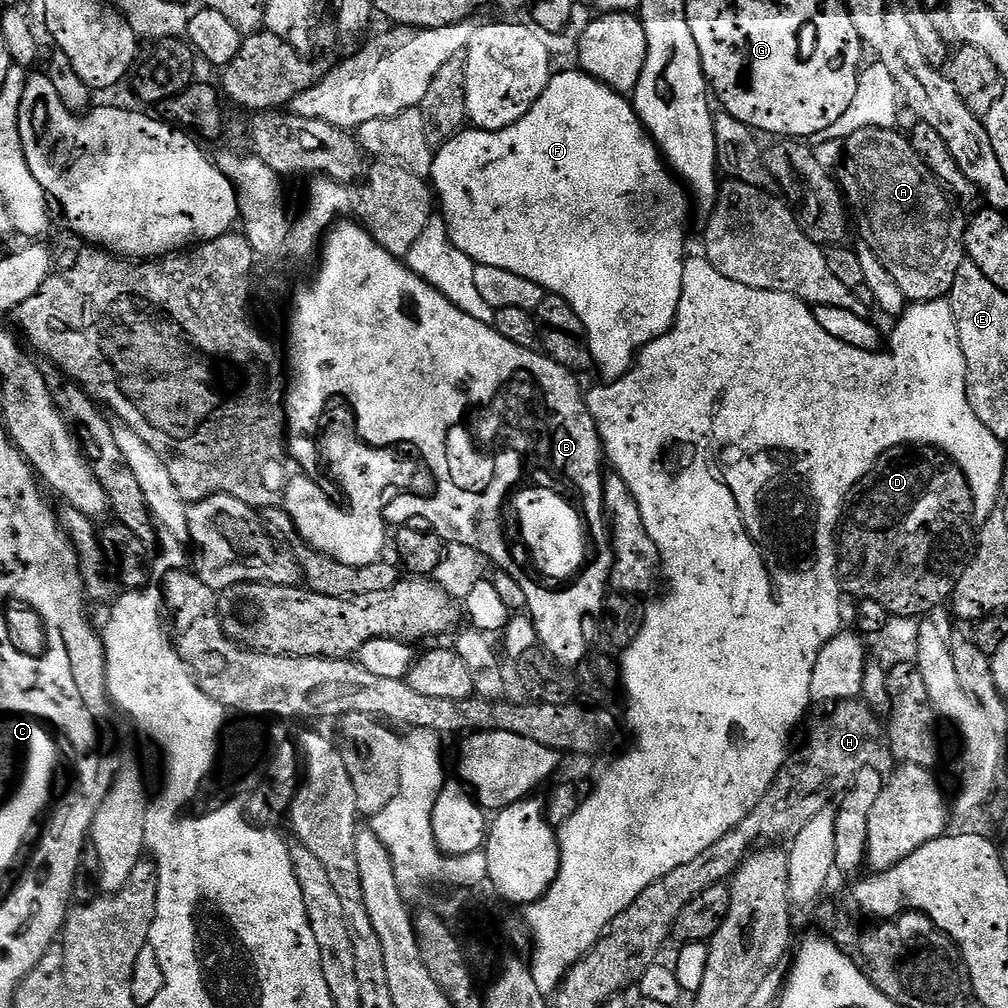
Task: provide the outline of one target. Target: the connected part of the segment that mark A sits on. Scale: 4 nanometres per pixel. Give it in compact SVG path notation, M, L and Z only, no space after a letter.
M858 130L858 134L850 134L846 148L864 195L867 244L898 282L905 301L925 304L945 299L951 293L954 278L958 278L958 266L966 258L965 213L900 130Z

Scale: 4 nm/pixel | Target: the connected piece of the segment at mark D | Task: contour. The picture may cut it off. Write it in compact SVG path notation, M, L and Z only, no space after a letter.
M901 446L891 448L889 452L884 452L876 460L876 465L861 478L856 485L855 499L845 507L842 513L840 527L838 529L838 559L836 562L836 572L840 575L840 586L845 593L856 596L857 601L870 599L884 606L887 612L893 617L898 616L918 616L927 617L934 611L940 603L947 601L951 597L953 588L956 587L956 577L960 575L962 565L969 555L974 544L974 513L976 507L972 501L972 491L968 485L968 480L964 477L963 470L953 460L947 456L938 454L937 449L928 446L923 449L924 456L920 456L921 449L916 446Z

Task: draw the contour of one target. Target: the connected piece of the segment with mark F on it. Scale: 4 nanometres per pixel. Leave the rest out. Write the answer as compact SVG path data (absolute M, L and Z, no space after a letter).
M579 70L557 71L532 109L518 122L497 132L462 130L453 140L439 145L432 158L430 184L438 197L439 207L440 204L444 207L442 215L458 250L462 250L477 264L498 266L501 270L510 270L510 274L530 278L530 282L538 282L545 293L570 302L574 314L578 314L584 323L595 371L600 371L605 381L621 380L632 369L640 351L671 330L678 314L678 302L682 298L682 270L686 259L684 227L688 224L690 200L685 185L670 171L627 95L615 92Z

